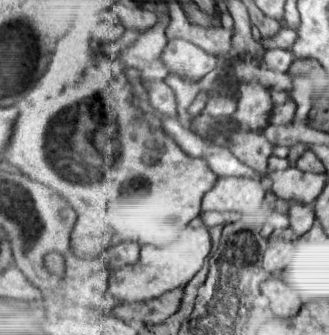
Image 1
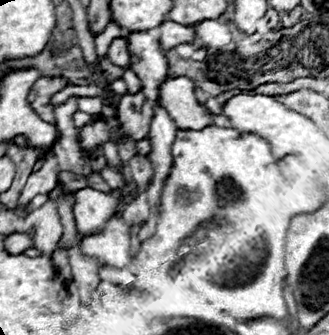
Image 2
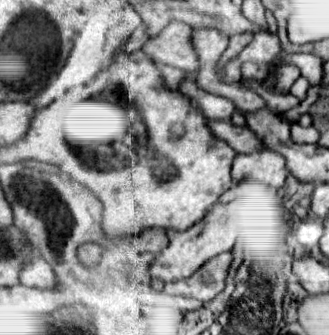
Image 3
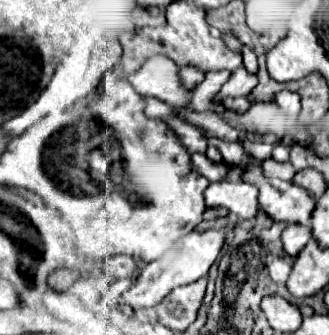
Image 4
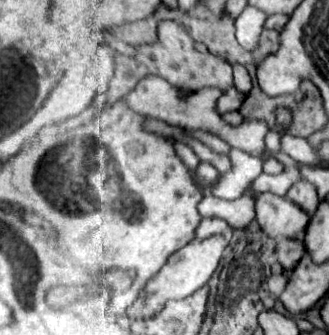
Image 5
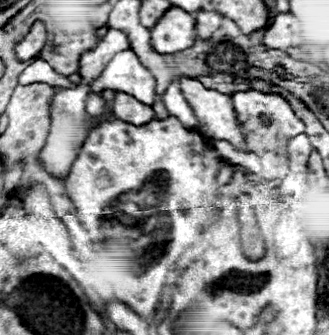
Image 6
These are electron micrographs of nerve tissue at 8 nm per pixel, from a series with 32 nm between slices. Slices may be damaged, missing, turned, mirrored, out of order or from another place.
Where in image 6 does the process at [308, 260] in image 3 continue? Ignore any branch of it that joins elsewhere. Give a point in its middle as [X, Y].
[287, 30]

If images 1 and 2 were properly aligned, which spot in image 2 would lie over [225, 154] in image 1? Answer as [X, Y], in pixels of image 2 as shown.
[152, 132]

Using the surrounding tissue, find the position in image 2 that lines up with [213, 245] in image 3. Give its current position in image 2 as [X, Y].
[271, 113]

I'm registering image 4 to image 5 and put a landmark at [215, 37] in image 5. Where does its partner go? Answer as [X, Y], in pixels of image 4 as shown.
[224, 23]

